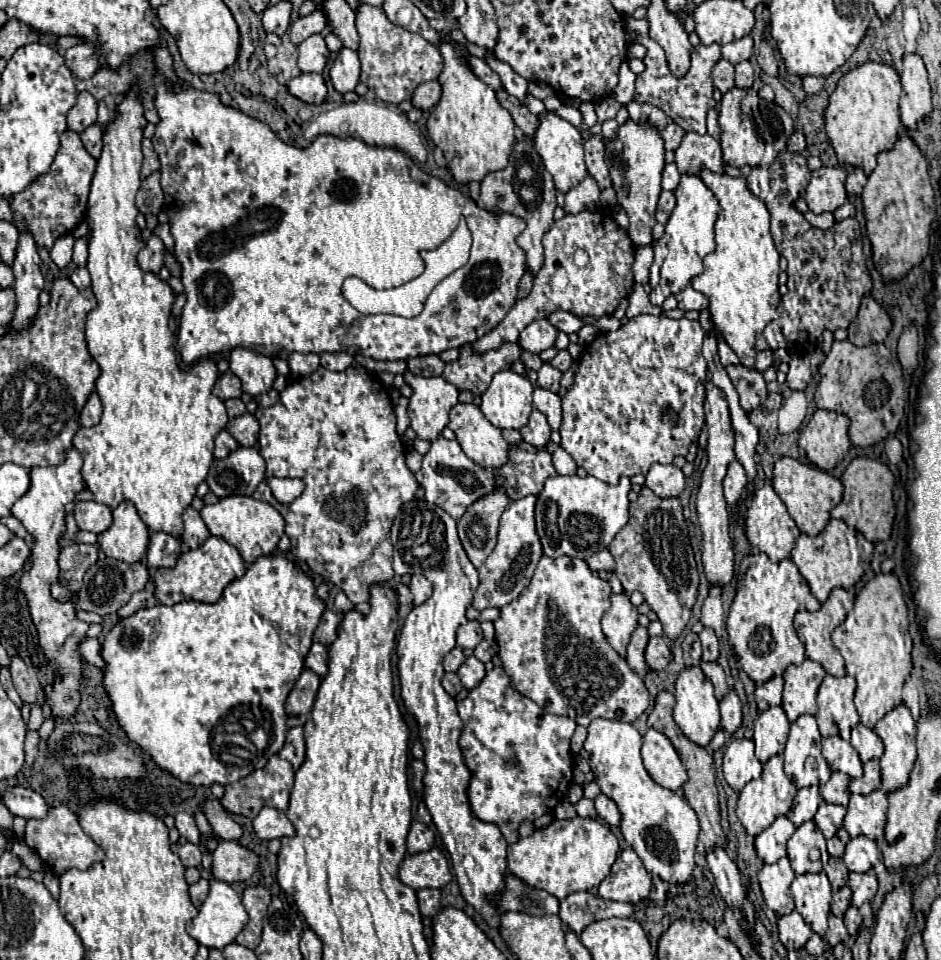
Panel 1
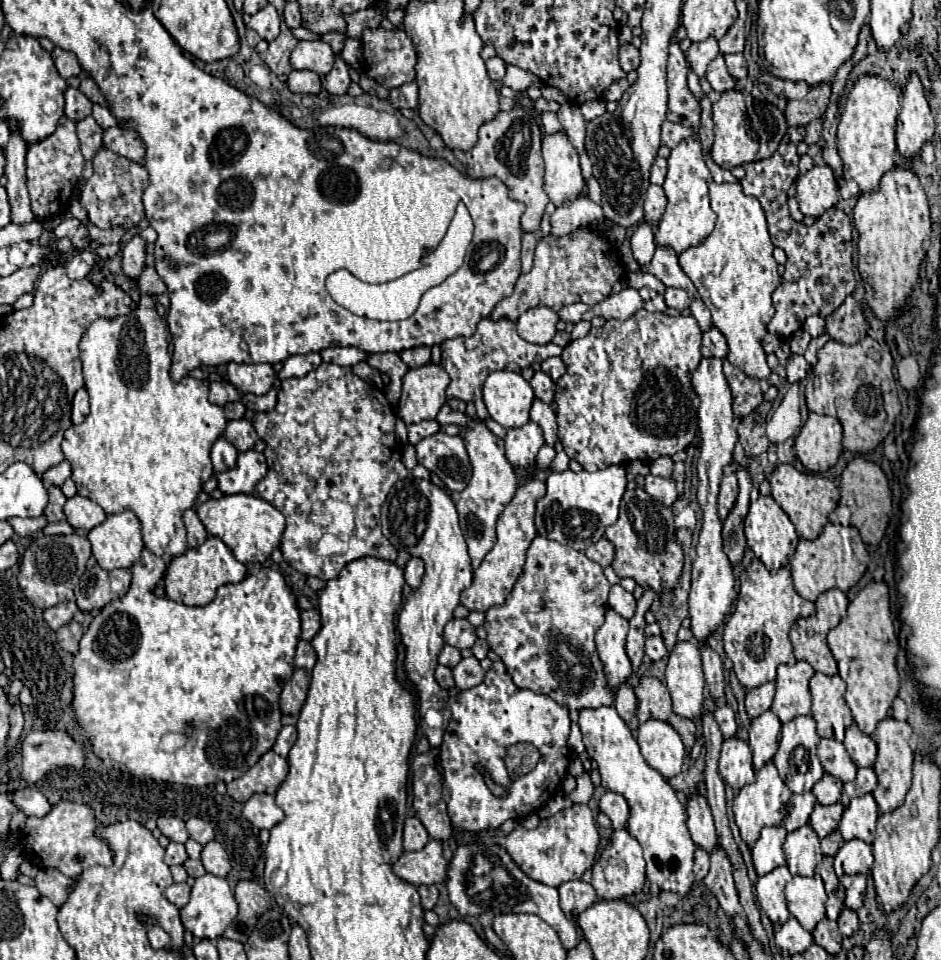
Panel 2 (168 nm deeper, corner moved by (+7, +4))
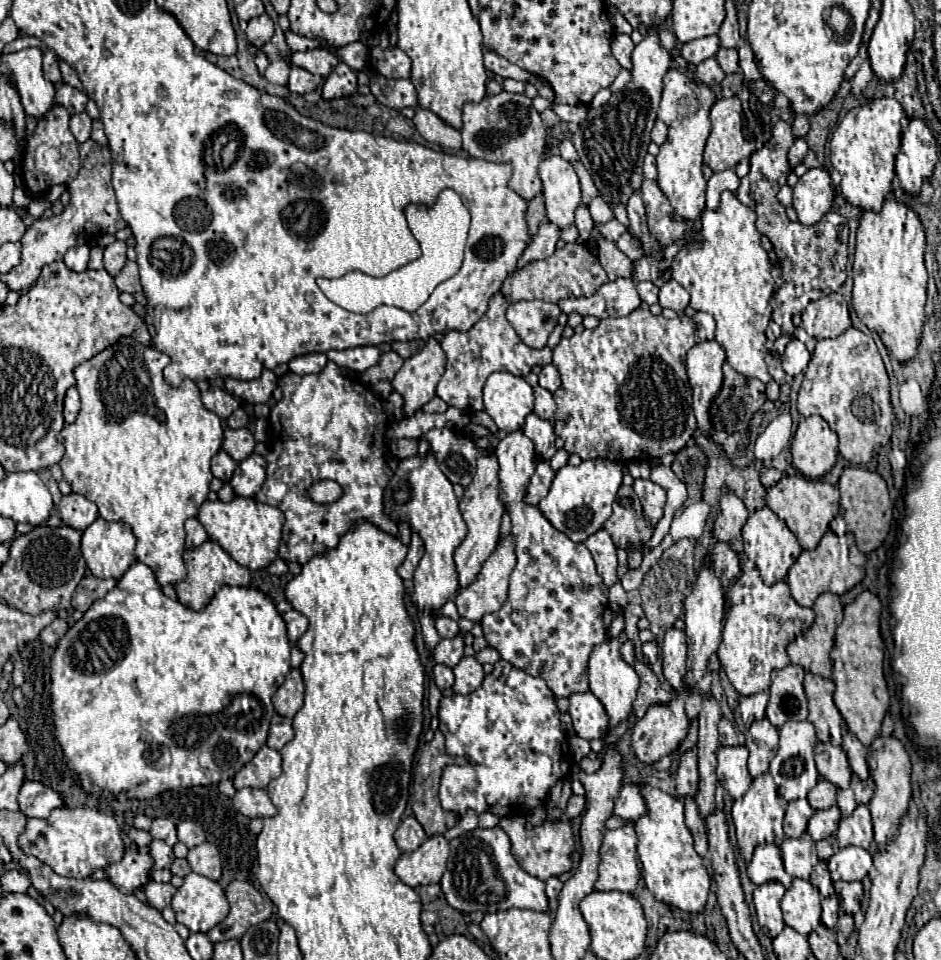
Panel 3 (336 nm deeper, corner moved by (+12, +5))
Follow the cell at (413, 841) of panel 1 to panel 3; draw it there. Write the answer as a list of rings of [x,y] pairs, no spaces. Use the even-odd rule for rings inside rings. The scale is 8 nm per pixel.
[[[407,817],[395,831],[395,841],[401,851],[413,851],[427,839],[423,827],[415,817]]]

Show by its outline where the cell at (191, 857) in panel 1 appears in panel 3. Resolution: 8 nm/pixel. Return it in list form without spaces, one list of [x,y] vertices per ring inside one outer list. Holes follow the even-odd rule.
[[[155,839],[149,845],[149,853],[155,859],[155,869],[169,869],[171,863],[173,863],[173,859],[175,859],[173,849],[165,841],[159,841],[159,839]]]

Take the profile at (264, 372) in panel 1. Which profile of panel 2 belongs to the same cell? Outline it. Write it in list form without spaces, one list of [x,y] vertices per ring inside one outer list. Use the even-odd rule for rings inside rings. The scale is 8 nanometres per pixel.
[[[228,364],[228,380],[242,394],[266,394],[272,388],[276,372],[270,364]]]

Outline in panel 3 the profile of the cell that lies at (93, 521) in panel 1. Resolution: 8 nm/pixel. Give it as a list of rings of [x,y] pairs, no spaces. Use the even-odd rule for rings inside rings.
[[[77,493],[65,495],[61,499],[57,511],[59,511],[63,525],[79,529],[79,531],[85,531],[99,517],[97,505],[89,499],[85,499],[83,495],[77,495]]]

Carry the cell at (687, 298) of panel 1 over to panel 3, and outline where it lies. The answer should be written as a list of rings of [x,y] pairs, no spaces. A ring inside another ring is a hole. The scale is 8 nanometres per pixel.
[[[671,279],[659,289],[659,305],[663,309],[669,307],[677,313],[683,313],[683,309],[689,305],[689,293],[677,281]]]

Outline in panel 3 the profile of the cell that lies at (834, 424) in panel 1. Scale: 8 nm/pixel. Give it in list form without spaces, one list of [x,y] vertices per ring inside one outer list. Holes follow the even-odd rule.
[[[807,417],[799,423],[791,443],[793,465],[809,479],[823,477],[837,461],[837,433],[821,417]]]

